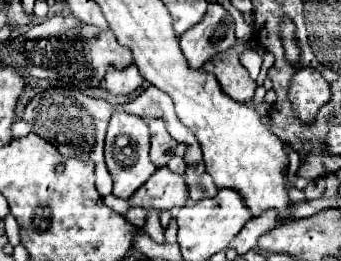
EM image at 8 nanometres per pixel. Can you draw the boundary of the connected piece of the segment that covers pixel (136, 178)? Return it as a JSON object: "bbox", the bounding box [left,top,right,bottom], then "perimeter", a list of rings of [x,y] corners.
{"bbox":[105,112,157,200],"perimeter":[[[115,112],[111,116],[105,138],[105,162],[109,174],[113,176],[113,194],[117,198],[129,200],[133,192],[151,178],[157,168],[149,160],[149,126],[143,118],[131,116],[127,112]]]}

